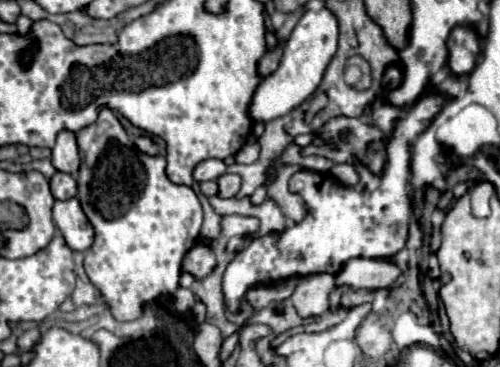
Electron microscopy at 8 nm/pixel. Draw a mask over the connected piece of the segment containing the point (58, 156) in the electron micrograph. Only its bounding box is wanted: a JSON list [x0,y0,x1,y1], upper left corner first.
[52,132,80,176]

